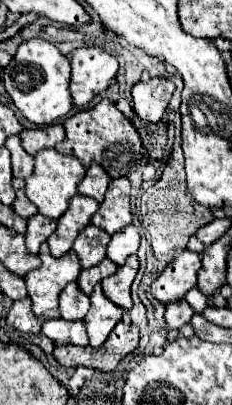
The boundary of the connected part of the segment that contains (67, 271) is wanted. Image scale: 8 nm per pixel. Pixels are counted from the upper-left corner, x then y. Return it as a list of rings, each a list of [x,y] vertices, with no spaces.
[[[41,243],[39,257],[43,265],[39,269],[29,271],[29,275],[25,275],[25,283],[33,301],[33,313],[41,317],[45,311],[57,309],[61,291],[67,283],[79,277],[81,265],[77,263],[77,255],[73,251],[69,251],[61,259],[51,257],[47,243]]]

